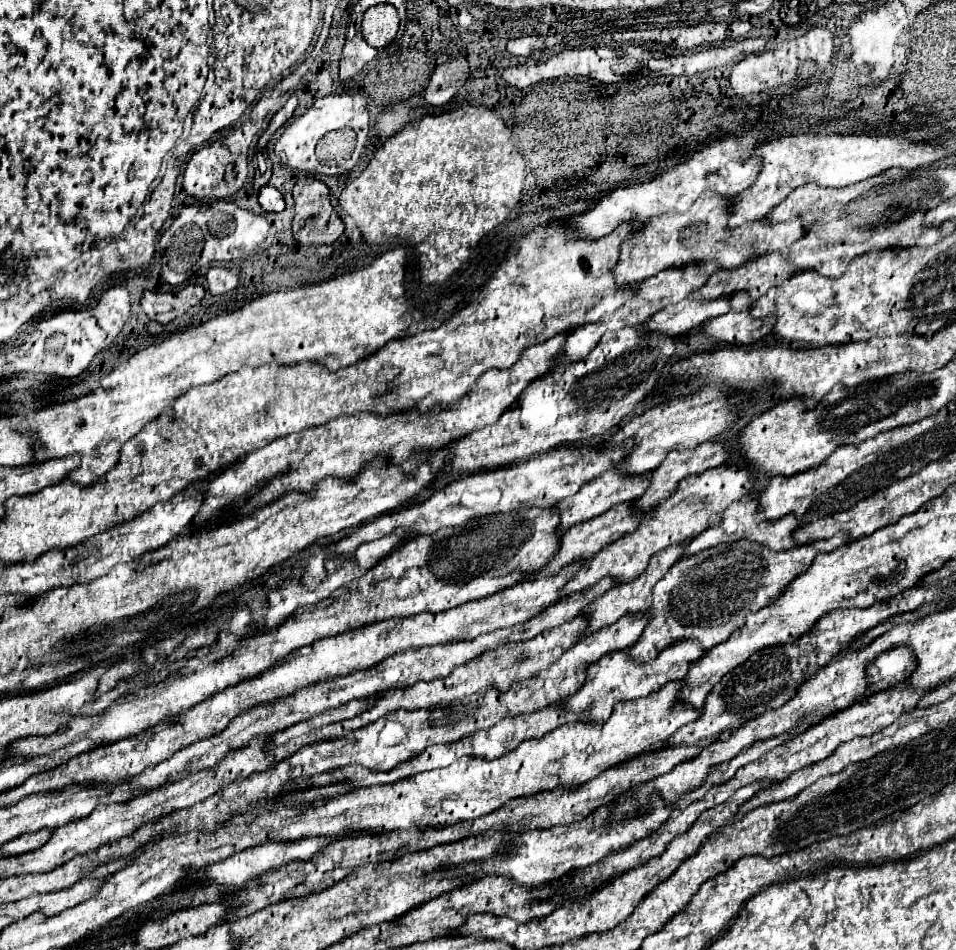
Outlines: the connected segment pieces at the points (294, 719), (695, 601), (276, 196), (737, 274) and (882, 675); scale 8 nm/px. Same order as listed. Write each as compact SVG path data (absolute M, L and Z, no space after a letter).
M604 579L604 581L598 581L598 585L592 585L590 589L586 589L584 593L572 593L570 597L560 599L558 603L554 603L552 607L548 607L538 617L534 617L534 619L530 619L526 623L518 623L514 627L498 629L498 631L492 631L488 635L480 635L480 637L470 639L470 641L450 641L450 643L444 643L444 645L430 645L430 647L420 647L420 649L410 649L410 651L404 651L404 653L396 653L392 657L386 657L384 661L380 661L378 665L374 665L370 669L354 671L354 673L344 675L344 677L336 677L336 679L330 679L330 681L320 681L320 683L308 685L304 689L298 689L292 695L274 701L274 705L256 705L254 709L250 709L250 711L238 715L234 721L230 721L230 725L222 733L216 733L210 739L198 741L198 743L178 751L174 757L162 761L160 765L154 765L154 767L142 771L138 777L130 779L130 785L134 789L142 789L142 787L156 789L156 787L166 785L170 781L178 781L178 777L186 777L186 773L194 773L198 769L206 769L206 767L216 765L218 761L222 761L222 757L228 751L246 747L252 741L252 737L256 737L256 735L282 731L282 729L286 729L290 725L296 725L298 721L306 721L306 719L310 719L314 715L320 715L320 713L332 709L332 707L346 705L352 699L366 699L366 697L372 697L374 693L382 693L382 691L392 689L392 687L406 687L406 685L414 685L418 681L430 681L434 677L446 677L446 673L450 673L450 669L454 669L454 665L462 665L462 661L470 661L470 659L474 659L474 657L478 657L478 655L482 655L482 653L486 653L490 649L496 649L502 643L532 639L532 637L536 637L538 633L542 633L546 629L552 629L552 627L558 627L558 625L562 625L566 621L572 621L594 599L602 597L610 587L616 587L616 585L618 585L618 581Z
M838 533L828 541L812 541L788 551L770 551L762 543L736 541L720 543L704 553L678 561L652 589L652 607L648 611L650 625L644 629L636 645L628 647L630 659L638 663L654 661L654 657L678 639L696 639L706 649L726 641L740 629L748 613L754 613L776 601L786 587L802 575L818 553L838 549L846 543L846 533Z
M266 185L266 187L260 189L258 201L260 201L262 209L266 209L266 211L272 211L272 213L284 211L284 195L278 189L270 187L270 185Z
M768 253L764 257L752 259L750 267L738 267L732 271L732 281L728 289L746 291L754 301L760 299L770 287L782 285L788 277L796 275L800 269L788 263L782 253Z
M894 647L878 655L870 663L870 669L866 669L870 695L880 693L892 685L898 685L900 681L910 677L910 673L914 673L916 665L918 663L910 647Z

